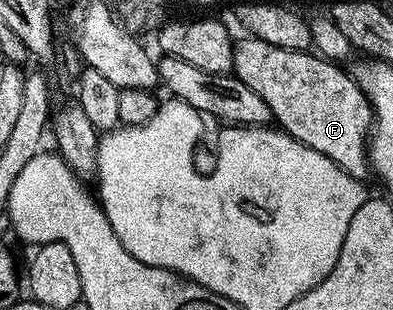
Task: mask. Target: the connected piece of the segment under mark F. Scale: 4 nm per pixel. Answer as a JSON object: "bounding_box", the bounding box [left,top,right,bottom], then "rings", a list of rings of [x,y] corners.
{"bounding_box":[233,35,373,179],"rings":[[[247,35],[244,36],[244,41],[241,39],[235,41],[235,50],[233,51],[233,73],[234,76],[237,76],[241,79],[241,83],[245,83],[248,87],[250,87],[253,91],[257,91],[257,95],[261,95],[261,99],[265,99],[265,103],[269,103],[269,111],[271,112],[274,124],[278,126],[278,128],[282,129],[283,132],[289,134],[293,139],[297,139],[301,143],[305,143],[309,147],[313,147],[313,151],[321,151],[321,155],[325,155],[329,159],[333,159],[333,163],[337,163],[337,167],[341,167],[348,173],[349,175],[353,175],[354,177],[358,177],[360,179],[366,178],[366,173],[369,173],[369,138],[371,136],[371,130],[373,128],[373,110],[371,108],[371,104],[369,103],[369,99],[363,92],[361,91],[361,87],[355,82],[354,76],[350,72],[342,73],[340,66],[336,64],[336,62],[329,61],[324,59],[322,56],[316,55],[314,52],[308,51],[306,53],[302,53],[301,51],[285,51],[285,47],[273,47],[273,43],[265,43],[261,39],[257,39],[256,37]]]}

